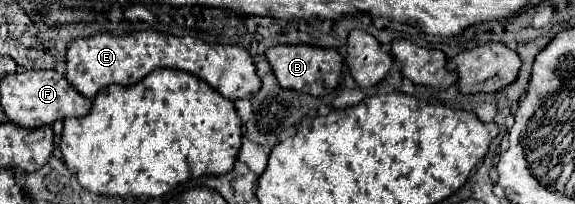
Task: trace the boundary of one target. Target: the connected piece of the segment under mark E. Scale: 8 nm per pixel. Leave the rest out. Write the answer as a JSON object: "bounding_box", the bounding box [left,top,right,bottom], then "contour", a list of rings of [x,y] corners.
{"bounding_box":[65,31,261,101],"contour":[[[139,31],[123,37],[111,33],[97,33],[87,39],[75,39],[67,47],[67,73],[65,79],[83,97],[93,99],[103,87],[109,85],[135,85],[147,73],[155,69],[179,69],[193,73],[195,77],[207,81],[223,97],[237,101],[251,97],[259,91],[261,81],[255,71],[251,55],[239,45],[209,45],[193,37],[173,37],[161,35],[157,31]]]}

